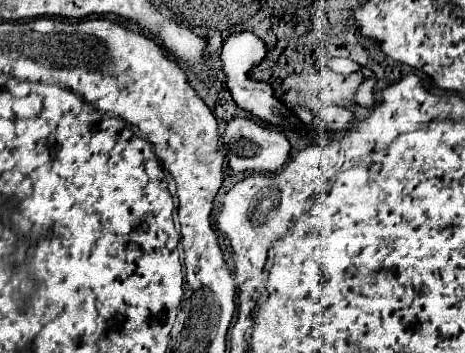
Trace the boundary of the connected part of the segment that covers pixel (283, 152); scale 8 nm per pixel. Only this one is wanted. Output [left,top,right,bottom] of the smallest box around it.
[221,117,291,173]

